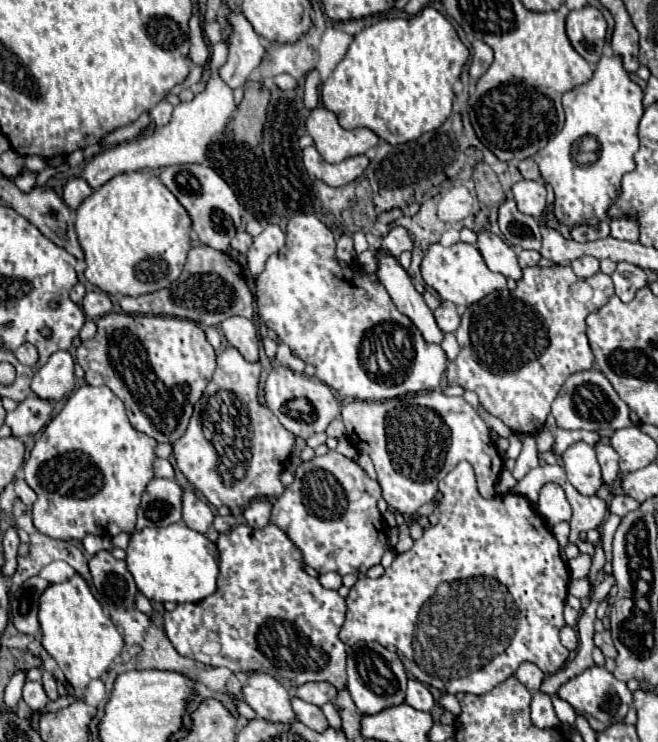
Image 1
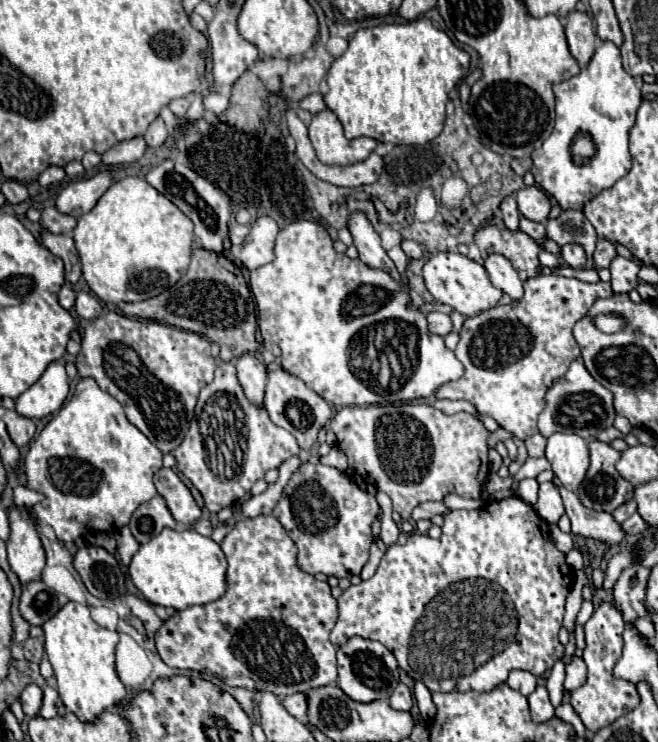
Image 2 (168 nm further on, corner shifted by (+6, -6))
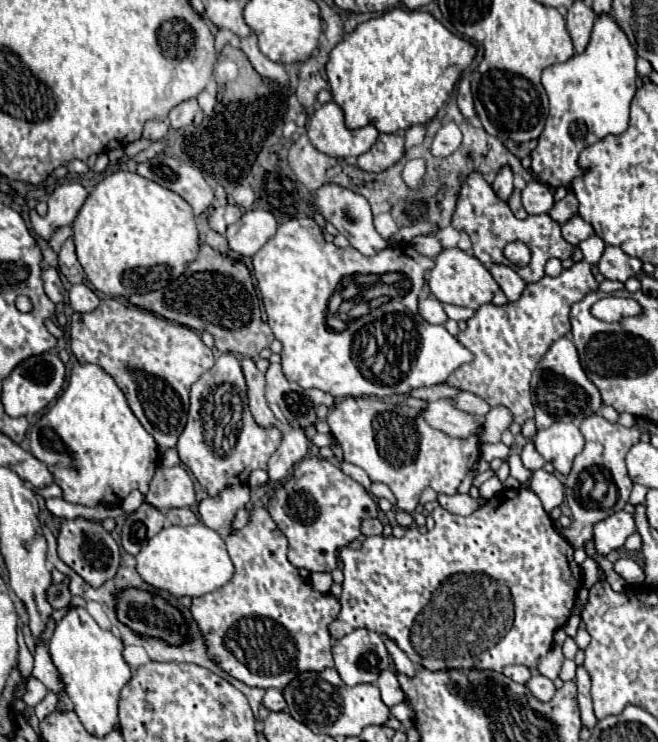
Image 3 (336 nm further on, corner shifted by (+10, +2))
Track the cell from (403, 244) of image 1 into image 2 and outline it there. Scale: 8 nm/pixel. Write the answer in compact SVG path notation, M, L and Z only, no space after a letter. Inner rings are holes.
M402 239L400 247L402 247L402 251L408 255L408 259L420 259L420 257L424 255L424 247L422 247L420 243L416 243L416 241Z

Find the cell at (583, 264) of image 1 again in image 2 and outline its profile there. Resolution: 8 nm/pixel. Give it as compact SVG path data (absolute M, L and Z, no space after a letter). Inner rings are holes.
M574 243L564 245L560 249L560 255L566 261L566 265L570 265L572 269L582 269L586 265L586 253L584 253L584 249L580 245L574 245Z

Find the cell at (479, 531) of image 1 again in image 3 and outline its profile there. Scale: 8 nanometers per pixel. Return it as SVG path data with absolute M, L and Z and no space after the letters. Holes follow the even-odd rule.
M522 487L522 489L502 489L498 495L494 495L488 503L484 503L480 509L476 509L468 517L454 515L446 509L434 509L434 529L420 533L416 527L408 527L406 535L402 539L396 537L366 537L362 541L360 549L350 549L344 547L340 551L340 559L344 565L344 583L342 583L342 597L340 605L342 611L336 617L334 623L330 623L330 635L334 639L340 639L348 633L352 633L358 627L364 627L368 631L384 633L388 635L408 657L412 663L426 667L430 671L440 671L440 669L458 669L458 667L470 667L470 669L492 669L492 671L502 671L506 665L526 665L528 669L536 669L536 663L540 657L544 657L552 645L554 645L554 631L564 627L568 617L572 615L574 603L576 603L576 593L582 585L580 581L580 567L574 561L574 549L572 545L554 529L552 519L544 511L540 499L534 495L534 491Z

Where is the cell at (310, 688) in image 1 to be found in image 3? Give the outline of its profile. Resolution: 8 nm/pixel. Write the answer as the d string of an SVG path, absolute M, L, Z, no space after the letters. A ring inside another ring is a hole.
M268 689L264 699L262 699L262 705L268 709L268 711L284 711L286 709L286 701L284 701L284 695L282 691L278 689Z

